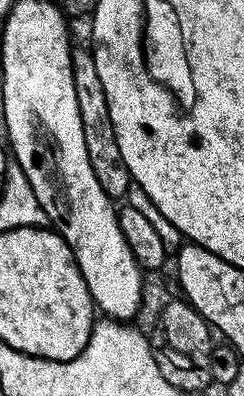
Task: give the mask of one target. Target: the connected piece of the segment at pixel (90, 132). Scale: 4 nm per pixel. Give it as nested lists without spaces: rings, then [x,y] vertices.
[[[74,50],[73,76],[79,101],[79,117],[83,121],[83,141],[87,145],[91,169],[95,169],[95,178],[99,185],[103,185],[103,193],[107,193],[114,201],[124,200],[131,186],[129,170],[123,161],[123,153],[119,153],[119,141],[115,141],[115,129],[111,125],[111,113],[107,109],[107,93],[103,93],[103,81],[99,81],[99,69],[95,69],[92,50]]]

